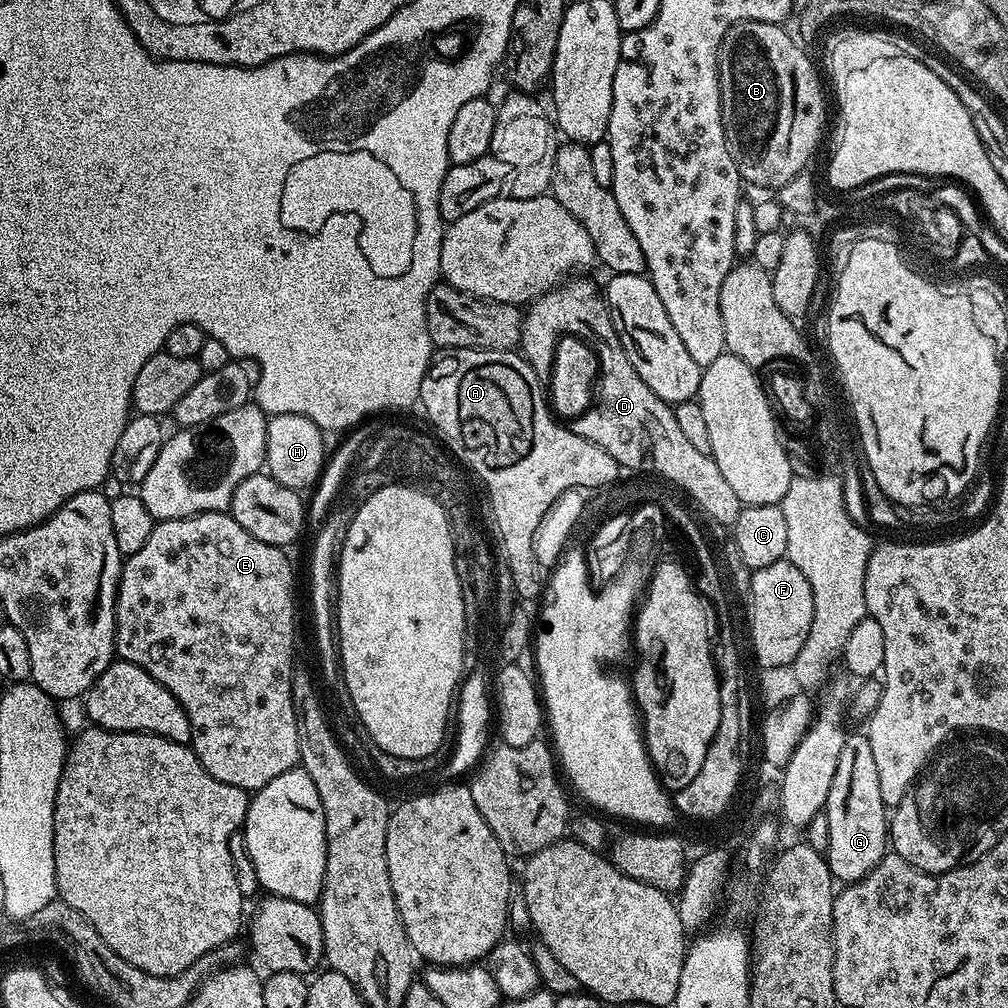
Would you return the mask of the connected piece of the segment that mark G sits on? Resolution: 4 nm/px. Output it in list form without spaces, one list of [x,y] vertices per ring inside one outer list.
[[[849,735],[845,739],[842,754],[838,754],[838,766],[834,770],[834,778],[830,782],[826,811],[829,818],[829,846],[826,851],[828,868],[837,881],[860,880],[886,855],[888,840],[886,805],[882,802],[882,790],[878,790],[878,766],[874,766],[874,754],[870,750],[867,735]]]

